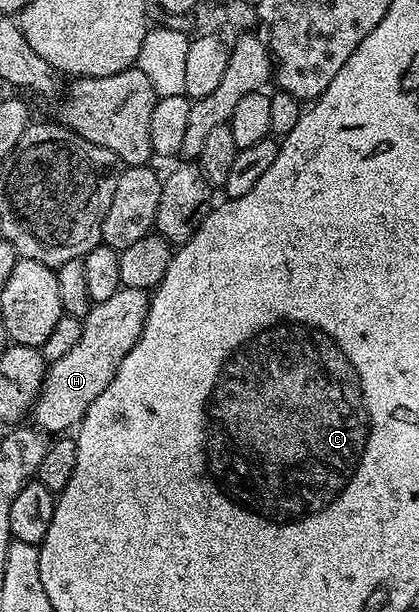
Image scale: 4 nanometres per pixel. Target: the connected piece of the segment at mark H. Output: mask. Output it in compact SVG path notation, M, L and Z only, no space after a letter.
M121 288L109 300L94 303L83 319L81 340L61 360L50 363L43 386L33 407L34 425L51 436L59 436L70 428L78 427L89 404L109 388L109 380L117 376L121 360L129 356L133 344L141 336L147 319L148 291Z

